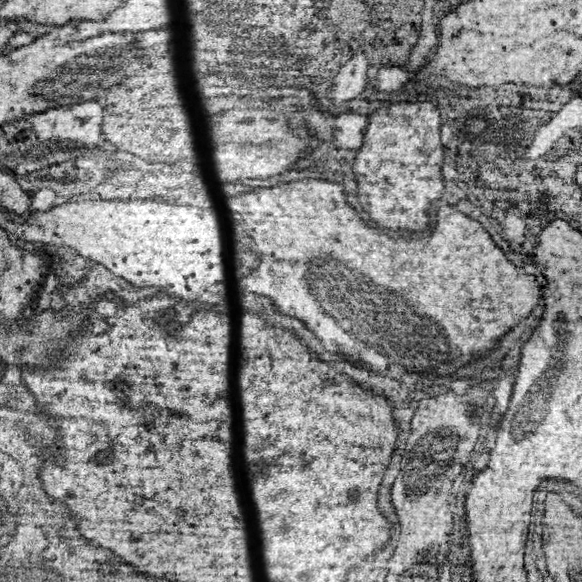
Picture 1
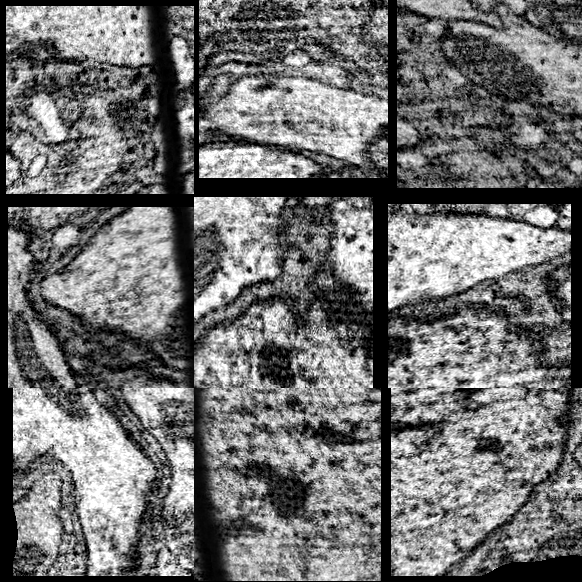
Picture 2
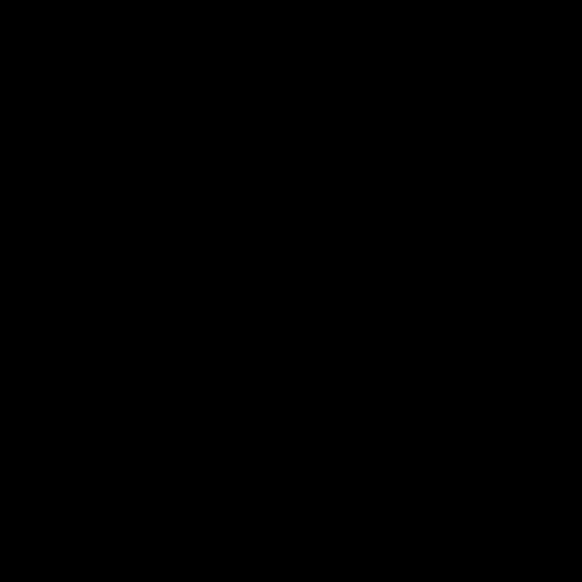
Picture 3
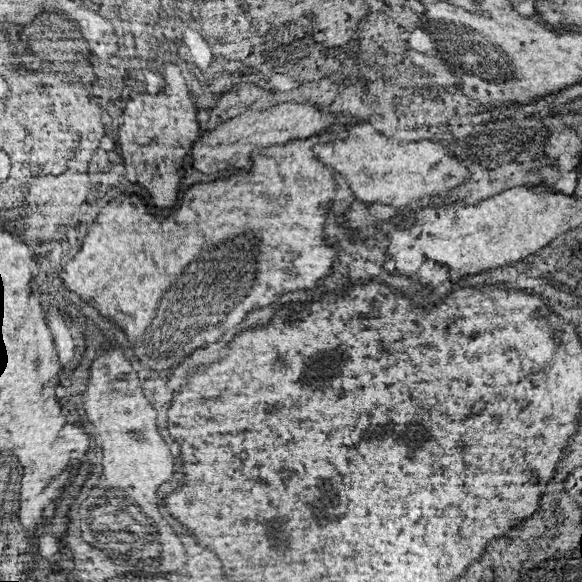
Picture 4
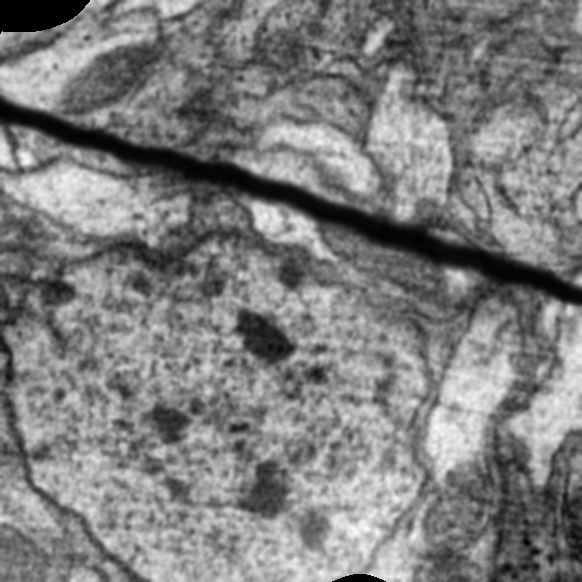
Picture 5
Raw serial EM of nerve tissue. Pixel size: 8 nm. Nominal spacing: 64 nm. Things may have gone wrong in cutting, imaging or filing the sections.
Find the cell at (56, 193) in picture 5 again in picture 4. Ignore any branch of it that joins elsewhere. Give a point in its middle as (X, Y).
(443, 246)

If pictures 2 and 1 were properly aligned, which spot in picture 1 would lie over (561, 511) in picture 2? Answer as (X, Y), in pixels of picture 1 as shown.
(35, 533)

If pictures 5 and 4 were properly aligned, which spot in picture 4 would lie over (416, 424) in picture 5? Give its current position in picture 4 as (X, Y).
(175, 448)

